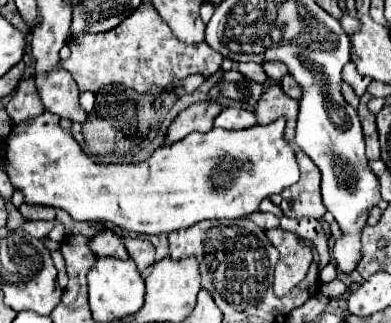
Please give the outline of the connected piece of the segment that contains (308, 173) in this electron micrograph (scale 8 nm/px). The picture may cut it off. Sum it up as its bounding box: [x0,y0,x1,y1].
[269,151,327,219]

